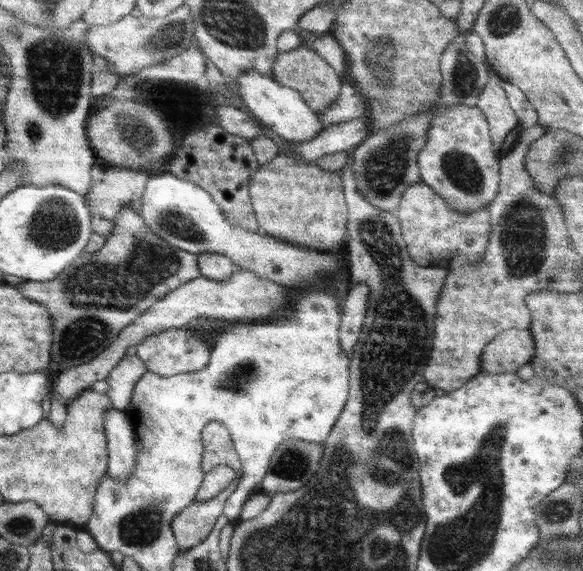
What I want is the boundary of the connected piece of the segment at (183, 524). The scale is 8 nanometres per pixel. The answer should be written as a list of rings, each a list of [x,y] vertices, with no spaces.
[[[235,478],[219,495],[209,501],[194,499],[171,522],[173,535],[179,551],[199,545],[213,529],[217,518],[224,513],[227,498],[235,491],[238,479]]]

